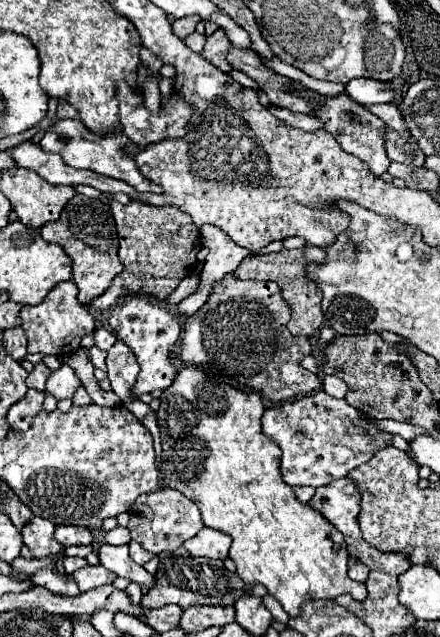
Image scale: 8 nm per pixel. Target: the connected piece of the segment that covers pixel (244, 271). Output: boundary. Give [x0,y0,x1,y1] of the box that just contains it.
[235,246,327,336]

